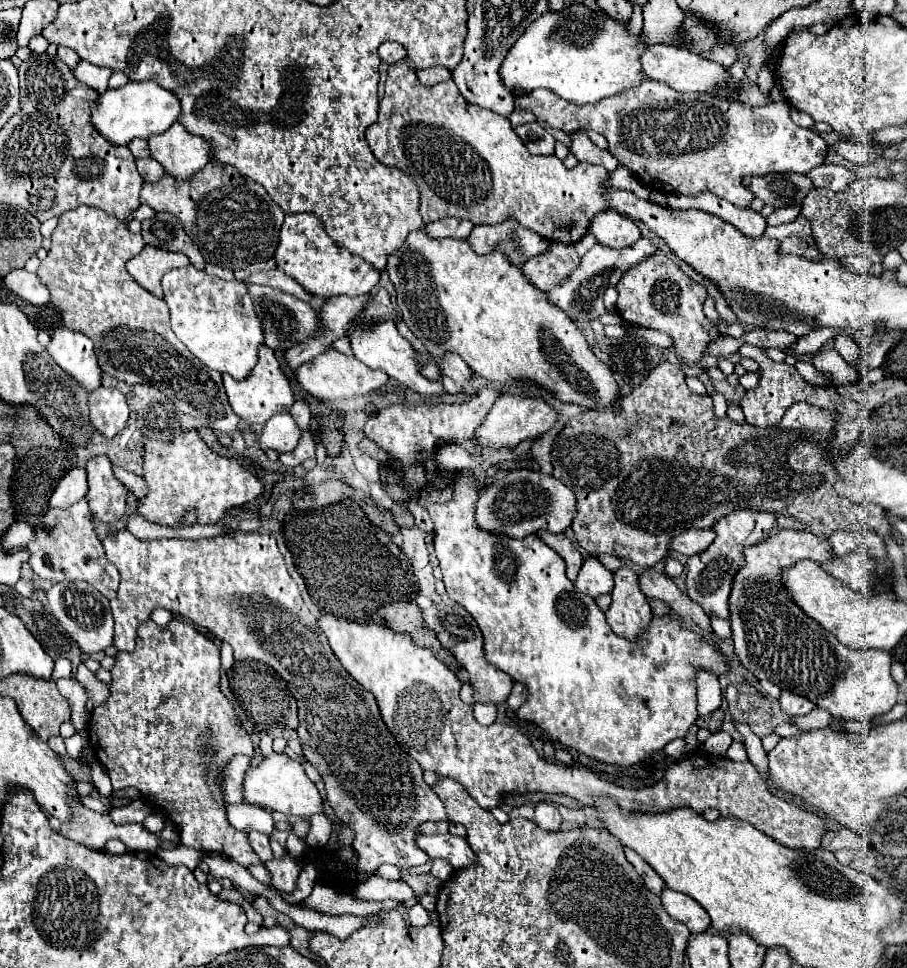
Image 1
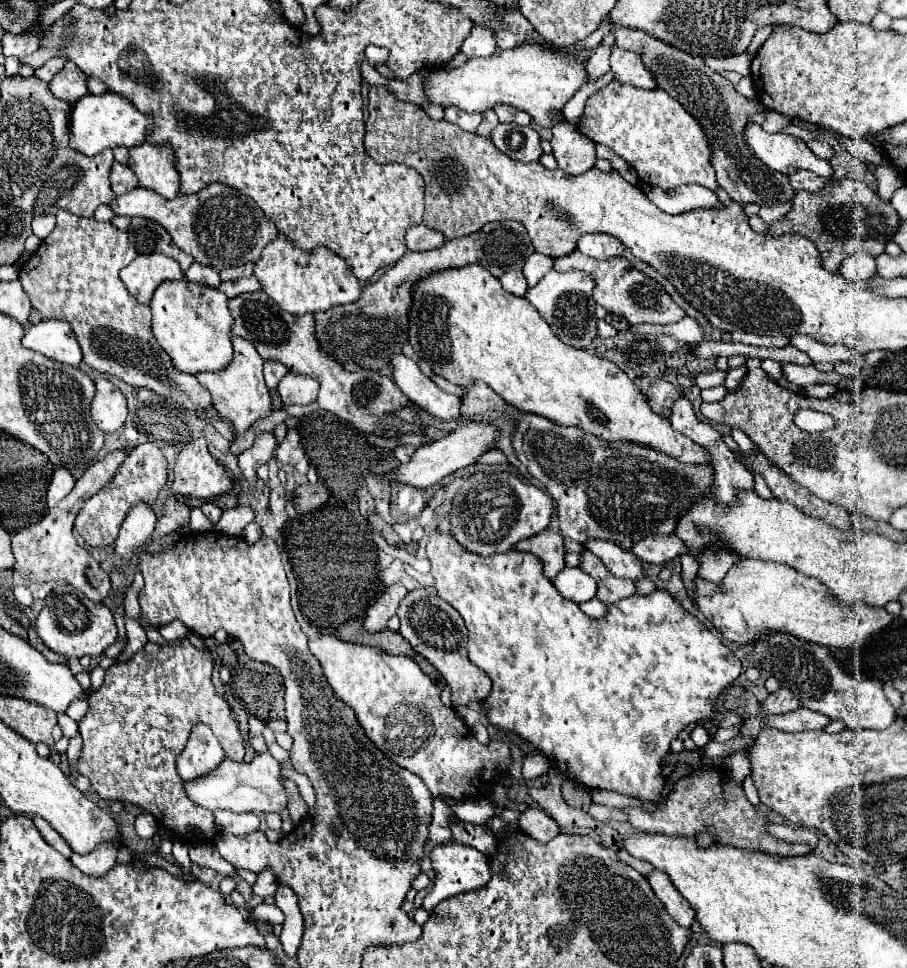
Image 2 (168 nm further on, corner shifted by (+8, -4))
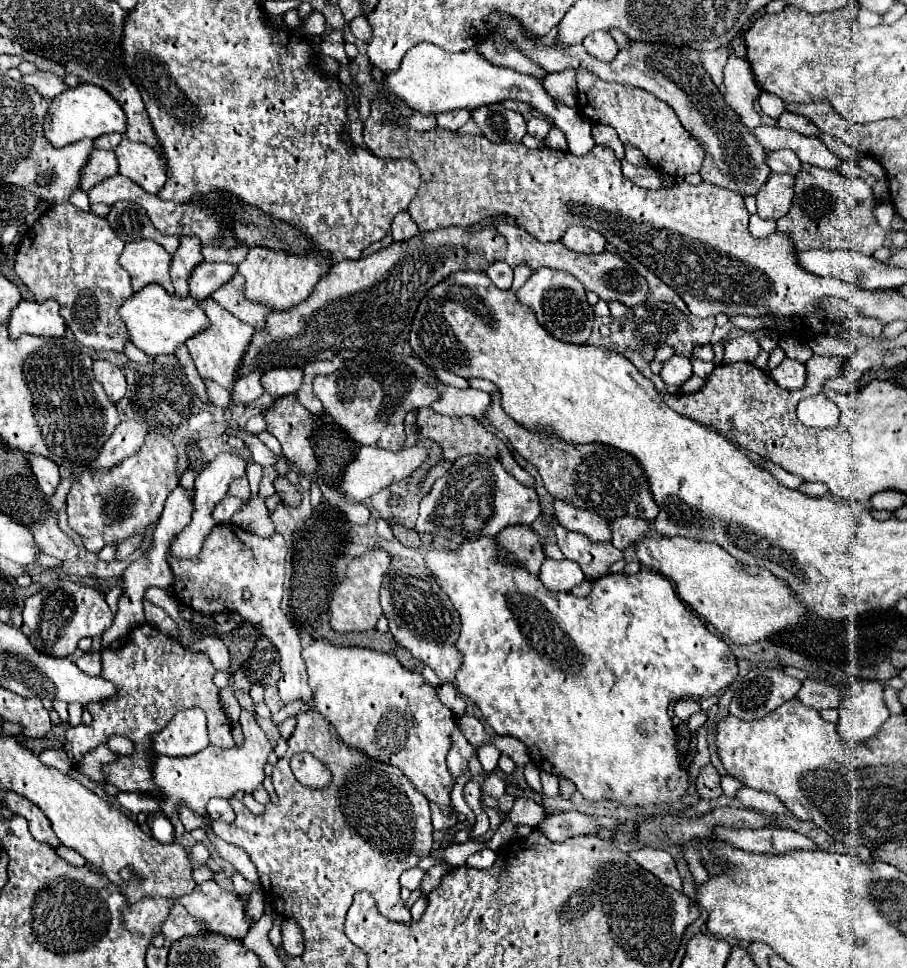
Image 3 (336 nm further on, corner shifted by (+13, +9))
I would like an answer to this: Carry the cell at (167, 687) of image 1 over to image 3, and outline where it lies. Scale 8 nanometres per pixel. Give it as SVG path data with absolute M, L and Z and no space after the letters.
M144 623L130 631L128 643L120 649L104 649L102 651L102 677L112 681L118 687L118 695L106 703L92 703L86 709L92 713L94 721L82 727L70 727L66 733L64 751L72 761L80 761L84 753L108 741L110 735L124 735L132 739L136 751L130 757L120 757L116 765L106 765L104 775L106 781L116 785L120 791L136 791L136 793L156 793L156 785L152 785L152 737L164 729L170 719L190 707L200 707L208 717L208 739L216 747L234 747L232 739L232 723L222 711L218 699L218 687L212 677L216 673L206 653L192 653L182 649L170 637L164 637L156 627Z

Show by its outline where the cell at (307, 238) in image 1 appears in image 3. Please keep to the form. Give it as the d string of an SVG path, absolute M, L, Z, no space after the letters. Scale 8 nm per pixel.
M252 247L246 259L238 265L238 273L244 277L244 297L252 303L270 307L272 311L286 311L298 305L308 297L308 293L312 291L312 285L316 285L316 281L320 281L320 277L328 273L330 265L324 261L324 255L328 253L320 253L320 255L310 253L310 255L298 257L290 253L268 251L264 247Z

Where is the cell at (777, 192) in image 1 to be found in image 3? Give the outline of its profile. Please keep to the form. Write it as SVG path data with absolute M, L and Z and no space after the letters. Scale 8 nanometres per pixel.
M490 17L488 21L492 21L494 35L502 35L506 39L516 41L520 51L528 55L532 61L536 61L540 67L544 67L548 73L564 69L586 69L604 81L628 83L646 89L654 93L658 99L666 101L676 111L680 123L704 149L704 163L700 169L702 181L730 189L742 197L756 195L760 187L768 181L770 169L764 165L766 157L764 147L742 125L740 117L726 107L724 95L716 89L716 85L712 85L712 81L708 81L704 69L700 69L700 57L696 49L652 43L630 43L630 47L620 51L614 61L600 63L592 55L588 55L582 45L572 45L568 49L564 49L564 45L552 45L540 49L538 39L524 35L524 31L516 25L516 21L504 21L500 17Z

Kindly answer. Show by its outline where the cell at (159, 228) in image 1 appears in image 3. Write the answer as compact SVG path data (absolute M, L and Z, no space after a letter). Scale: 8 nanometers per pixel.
M132 201L114 203L114 205L110 207L110 213L106 215L106 221L110 223L112 231L114 231L124 243L142 241L142 239L152 239L152 241L160 243L168 253L174 253L174 251L176 251L178 237L160 233L160 231L152 225L152 221L148 219L146 211L144 211L140 205L132 203Z

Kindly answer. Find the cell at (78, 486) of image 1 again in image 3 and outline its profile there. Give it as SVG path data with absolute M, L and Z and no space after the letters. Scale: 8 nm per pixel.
M28 455L28 465L38 481L38 487L44 491L46 497L52 497L58 483L60 483L60 475L58 475L58 465L42 455Z

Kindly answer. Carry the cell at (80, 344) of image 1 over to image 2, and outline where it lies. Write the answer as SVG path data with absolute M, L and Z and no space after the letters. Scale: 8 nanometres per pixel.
M41 320L25 330L23 344L61 364L79 366L83 362L81 346L67 322Z

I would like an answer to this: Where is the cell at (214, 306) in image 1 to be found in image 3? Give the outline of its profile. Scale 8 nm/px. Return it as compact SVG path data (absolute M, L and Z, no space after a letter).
M146 285L142 291L132 293L132 297L128 297L120 307L120 319L130 333L130 341L150 357L174 353L174 349L182 345L188 337L208 327L208 319L204 317L204 311L196 305L196 299L192 299L190 295L168 295L164 289L160 289L160 285Z

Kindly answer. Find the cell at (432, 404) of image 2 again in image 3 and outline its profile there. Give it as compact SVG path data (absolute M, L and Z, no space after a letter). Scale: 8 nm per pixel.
M432 383L436 389L440 389L440 399L432 403L432 409L436 413L448 415L448 417L474 417L478 421L486 419L486 409L490 407L492 399L488 393L478 389L456 389L444 383Z

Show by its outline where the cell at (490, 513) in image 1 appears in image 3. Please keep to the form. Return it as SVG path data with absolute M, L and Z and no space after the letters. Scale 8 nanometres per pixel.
M464 455L436 479L430 493L420 501L420 517L416 531L446 537L454 543L466 543L474 537L494 537L508 525L530 525L540 515L540 503L534 489L520 485L502 465L492 457Z

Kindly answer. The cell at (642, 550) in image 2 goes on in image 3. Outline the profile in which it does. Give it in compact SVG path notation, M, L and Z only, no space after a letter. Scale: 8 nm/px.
M616 517L610 521L610 531L612 531L612 545L616 545L616 549L626 549L630 545L634 545L640 537L648 535L648 527L650 523L638 517Z

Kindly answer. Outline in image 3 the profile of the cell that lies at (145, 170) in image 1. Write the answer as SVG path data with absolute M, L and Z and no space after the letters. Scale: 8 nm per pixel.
M94 149L86 161L86 165L82 167L82 177L80 177L80 189L88 191L92 189L92 185L100 183L106 177L116 175L116 155L112 151L100 151Z

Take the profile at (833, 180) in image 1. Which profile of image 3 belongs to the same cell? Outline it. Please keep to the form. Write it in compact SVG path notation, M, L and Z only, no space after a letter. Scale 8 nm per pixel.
M790 149L766 151L766 165L772 173L790 173L796 175L800 171L800 159Z

